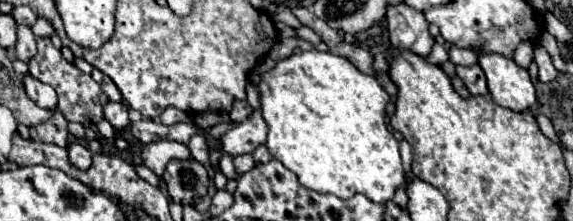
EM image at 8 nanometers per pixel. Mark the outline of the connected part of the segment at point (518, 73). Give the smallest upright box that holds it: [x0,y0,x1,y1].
[478,53,536,111]

